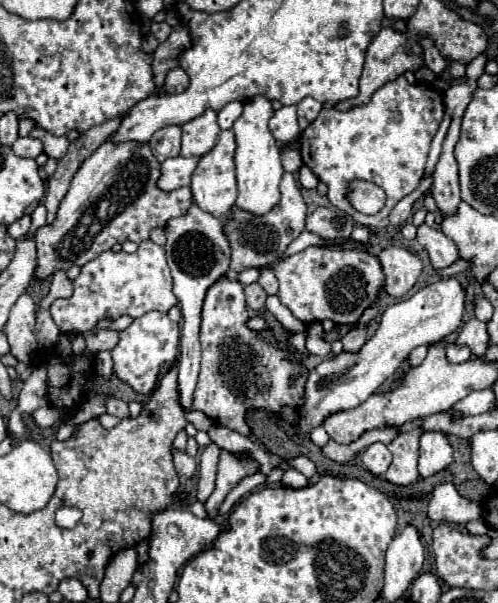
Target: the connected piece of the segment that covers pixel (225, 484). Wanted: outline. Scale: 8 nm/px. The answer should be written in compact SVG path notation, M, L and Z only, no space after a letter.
M221 452L221 458L219 458L219 470L217 470L217 486L213 490L213 494L207 498L205 502L205 510L207 510L207 516L209 518L215 518L217 516L217 510L219 506L223 504L225 496L231 492L231 488L235 488L245 476L253 474L259 470L259 464L251 458L247 460L239 460L235 454L229 454L229 452Z

